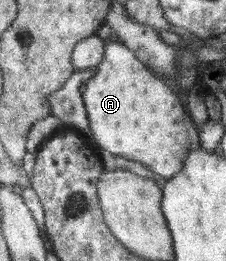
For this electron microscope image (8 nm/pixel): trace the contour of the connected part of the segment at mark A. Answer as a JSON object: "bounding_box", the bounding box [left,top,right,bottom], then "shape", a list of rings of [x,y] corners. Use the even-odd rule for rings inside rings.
{"bounding_box":[85,40,200,182],"shape":[[[107,40],[102,62],[93,68],[85,90],[85,101],[90,114],[90,131],[102,150],[140,162],[165,182],[180,173],[190,149],[200,147],[198,128],[189,116],[185,101],[172,86],[160,79],[148,65],[142,64],[134,52],[124,44]]]}

